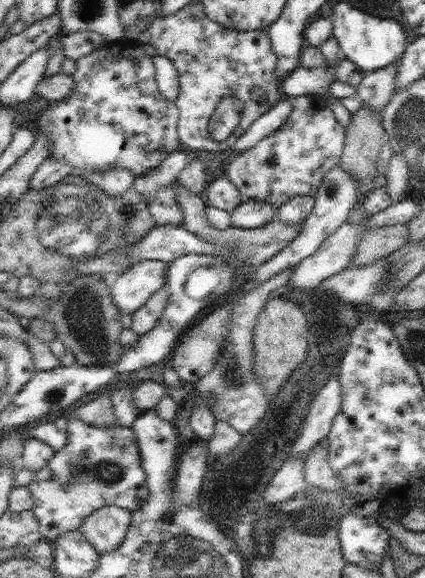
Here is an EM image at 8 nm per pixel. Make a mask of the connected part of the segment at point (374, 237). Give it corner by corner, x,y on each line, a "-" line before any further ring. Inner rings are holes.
408,223
373,229
365,227
365,233
361,233
359,237
355,258
345,268
363,267
374,264
378,259
389,257
407,243
407,237
409,237

